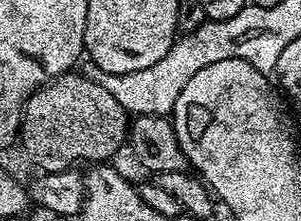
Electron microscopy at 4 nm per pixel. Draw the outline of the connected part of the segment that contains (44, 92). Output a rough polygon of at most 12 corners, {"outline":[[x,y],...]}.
{"outline":[[86,73],[23,106],[23,151],[43,173],[124,150],[129,113]]}

